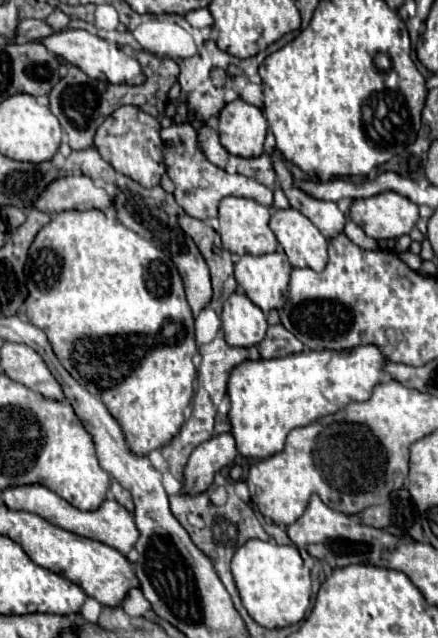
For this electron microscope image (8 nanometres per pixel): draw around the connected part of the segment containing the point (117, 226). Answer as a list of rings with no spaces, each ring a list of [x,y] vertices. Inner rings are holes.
[[[97,209],[61,211],[37,233],[29,247],[25,287],[27,319],[45,331],[57,359],[69,375],[91,395],[99,397],[119,421],[131,453],[149,455],[165,447],[185,421],[183,411],[193,395],[193,355],[197,353],[193,315],[185,299],[181,275],[175,265],[171,269],[171,259],[151,241],[127,229],[111,213]],[[117,335],[129,335],[129,341],[93,341]]]

